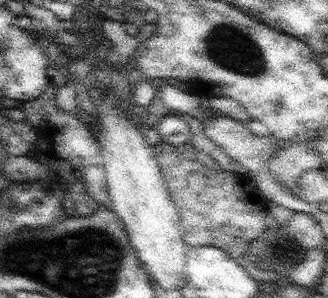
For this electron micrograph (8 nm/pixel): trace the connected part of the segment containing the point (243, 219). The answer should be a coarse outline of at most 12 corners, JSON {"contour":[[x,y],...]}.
{"contour":[[153,148],[187,245],[245,259],[267,229],[251,179]]}

